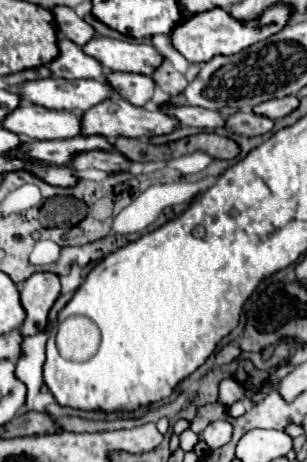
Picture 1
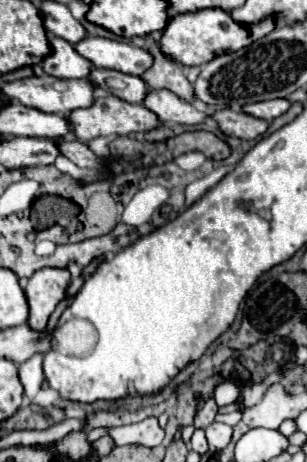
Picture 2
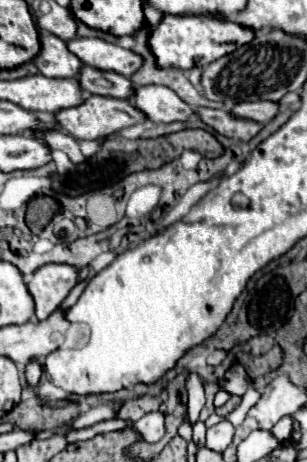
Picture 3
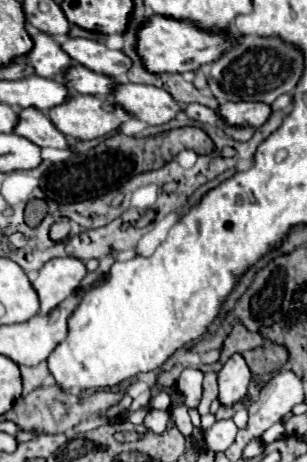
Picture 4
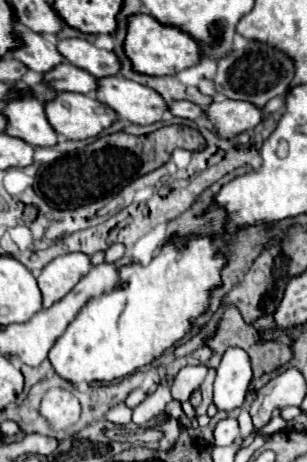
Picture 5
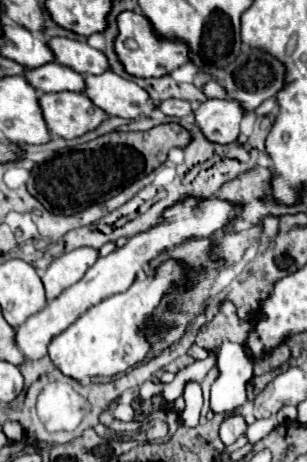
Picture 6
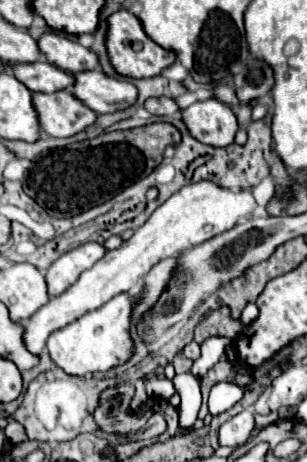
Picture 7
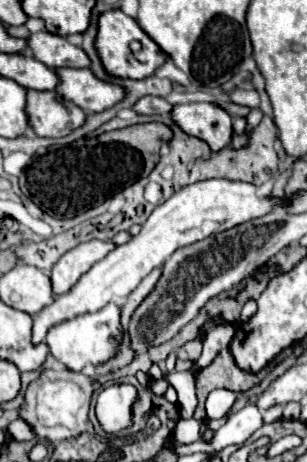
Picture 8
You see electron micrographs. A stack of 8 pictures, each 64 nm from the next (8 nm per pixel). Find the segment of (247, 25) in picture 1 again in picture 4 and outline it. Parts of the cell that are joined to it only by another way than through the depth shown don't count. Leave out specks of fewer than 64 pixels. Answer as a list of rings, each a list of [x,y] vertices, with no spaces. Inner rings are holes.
[[[150,16],[144,26],[136,32],[136,48],[138,56],[144,64],[144,68],[152,74],[164,74],[164,72],[186,72],[186,70],[198,70],[204,64],[214,62],[224,50],[228,50],[234,44],[234,40],[226,34],[210,34],[204,30],[198,30],[190,22],[180,22],[164,16]]]

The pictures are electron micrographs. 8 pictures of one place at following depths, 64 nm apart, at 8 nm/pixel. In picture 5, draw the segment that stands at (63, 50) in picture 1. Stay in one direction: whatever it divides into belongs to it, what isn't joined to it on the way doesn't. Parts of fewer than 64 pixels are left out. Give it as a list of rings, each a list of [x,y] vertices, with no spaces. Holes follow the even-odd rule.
[[[16,24],[16,36],[20,36],[20,48],[12,48],[12,56],[26,64],[30,70],[36,70],[38,74],[46,74],[54,66],[62,64],[64,58],[56,50],[56,44],[44,40],[40,34],[32,32],[30,28]]]

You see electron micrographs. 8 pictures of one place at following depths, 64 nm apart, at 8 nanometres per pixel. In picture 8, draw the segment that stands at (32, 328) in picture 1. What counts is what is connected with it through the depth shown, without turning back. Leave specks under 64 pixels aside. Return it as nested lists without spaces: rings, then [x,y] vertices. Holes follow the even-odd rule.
[[[90,240],[68,250],[52,268],[54,294],[66,294],[82,274],[86,274],[98,260],[102,260],[116,244],[112,240]]]

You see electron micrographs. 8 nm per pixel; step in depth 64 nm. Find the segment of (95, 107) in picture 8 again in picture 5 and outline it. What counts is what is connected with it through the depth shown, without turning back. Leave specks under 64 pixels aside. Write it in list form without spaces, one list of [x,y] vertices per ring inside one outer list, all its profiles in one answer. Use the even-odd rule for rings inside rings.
[[[118,74],[98,78],[96,100],[112,108],[118,118],[134,124],[152,124],[168,110],[168,104],[152,88],[126,80]]]

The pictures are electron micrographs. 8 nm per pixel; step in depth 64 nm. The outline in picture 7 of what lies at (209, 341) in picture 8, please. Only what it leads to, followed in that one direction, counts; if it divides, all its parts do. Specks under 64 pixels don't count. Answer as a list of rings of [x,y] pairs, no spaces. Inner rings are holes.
[[[210,336],[210,338],[206,338],[202,342],[202,356],[194,362],[190,372],[196,378],[202,378],[222,358],[226,344],[230,344],[230,338],[226,338],[226,336]]]

